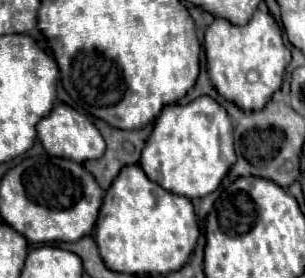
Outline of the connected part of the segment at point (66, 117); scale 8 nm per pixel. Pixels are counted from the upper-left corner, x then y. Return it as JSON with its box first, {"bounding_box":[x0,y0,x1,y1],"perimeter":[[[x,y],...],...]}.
{"bounding_box":[38,104,104,162],"perimeter":[[[56,104],[48,116],[44,116],[38,122],[38,140],[46,148],[50,156],[62,156],[74,162],[86,162],[102,156],[104,152],[104,138],[100,136],[98,128],[92,124],[92,120],[80,112],[76,112],[68,104]]]}

